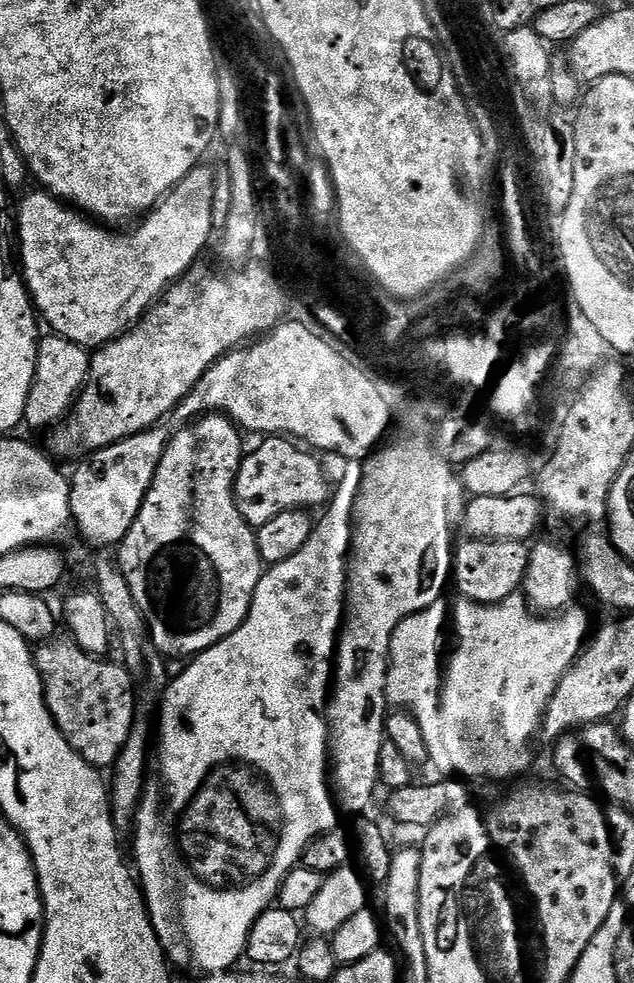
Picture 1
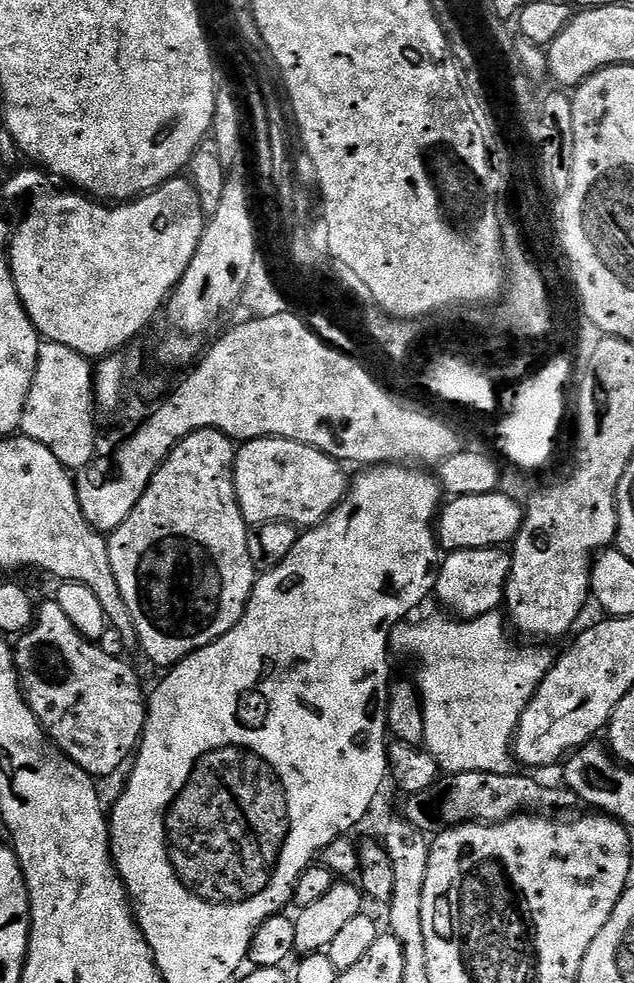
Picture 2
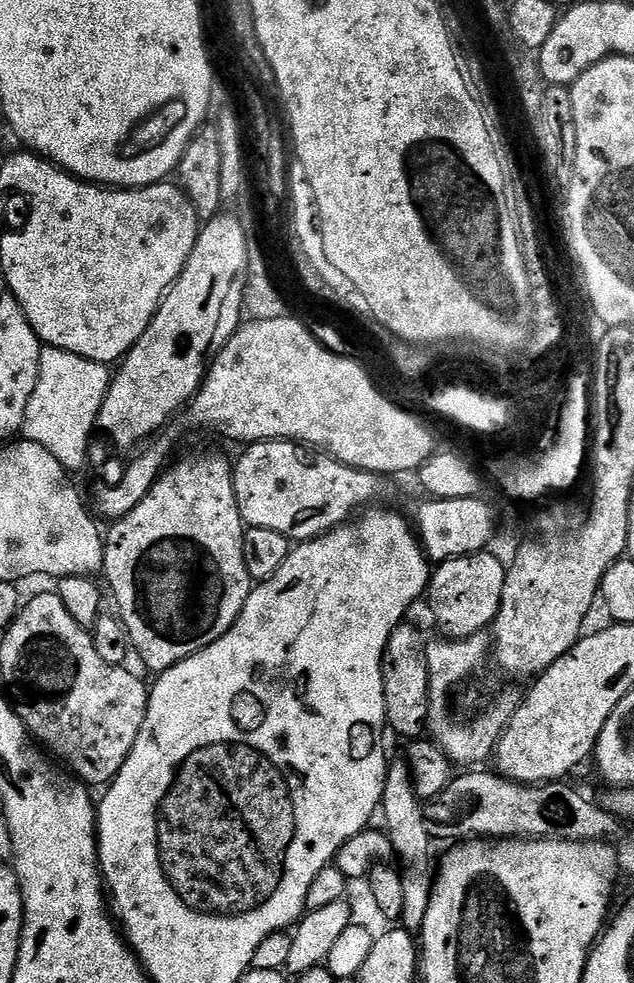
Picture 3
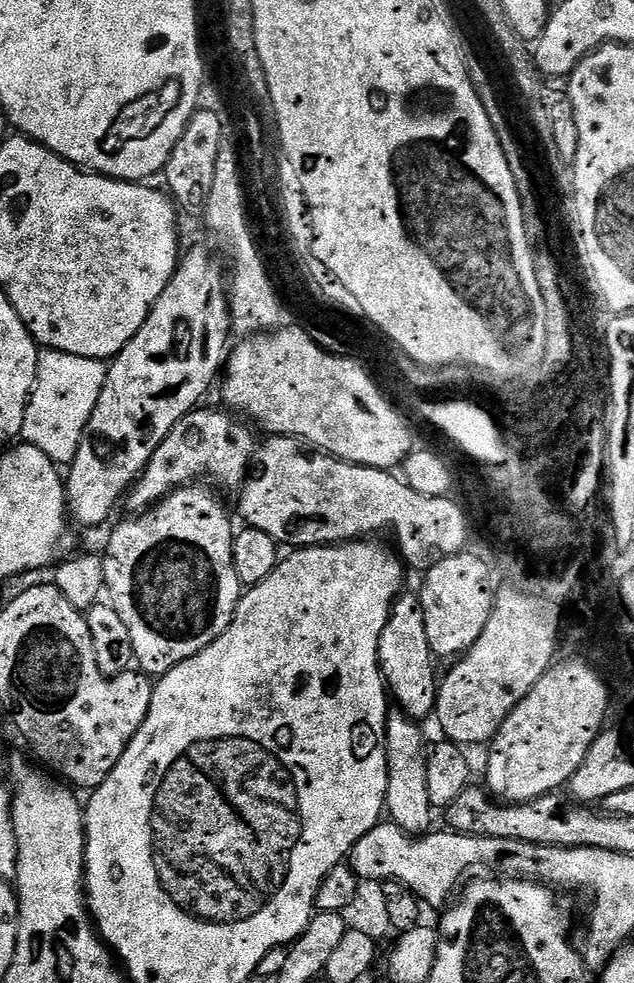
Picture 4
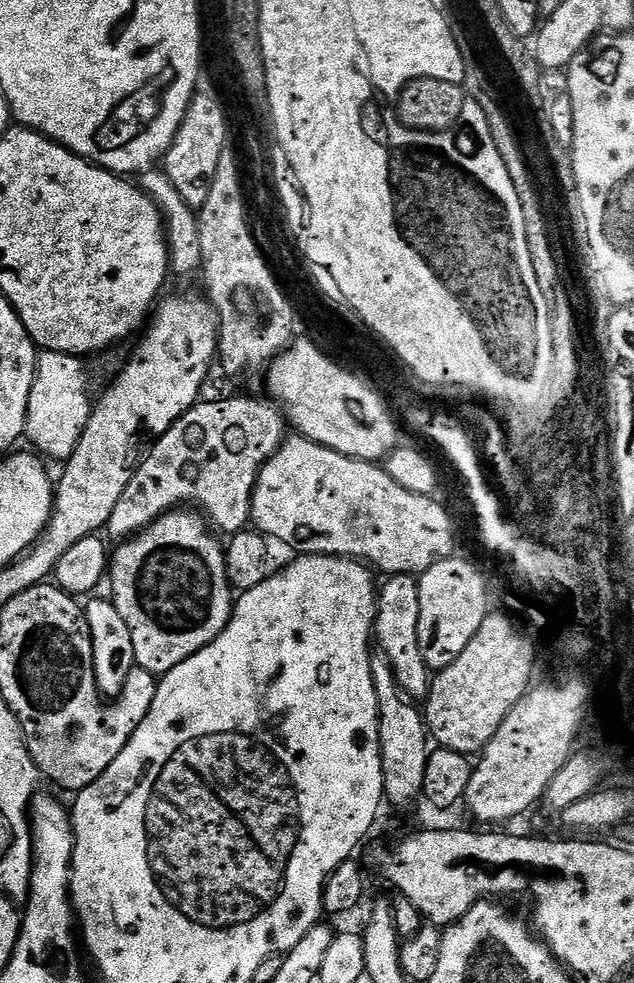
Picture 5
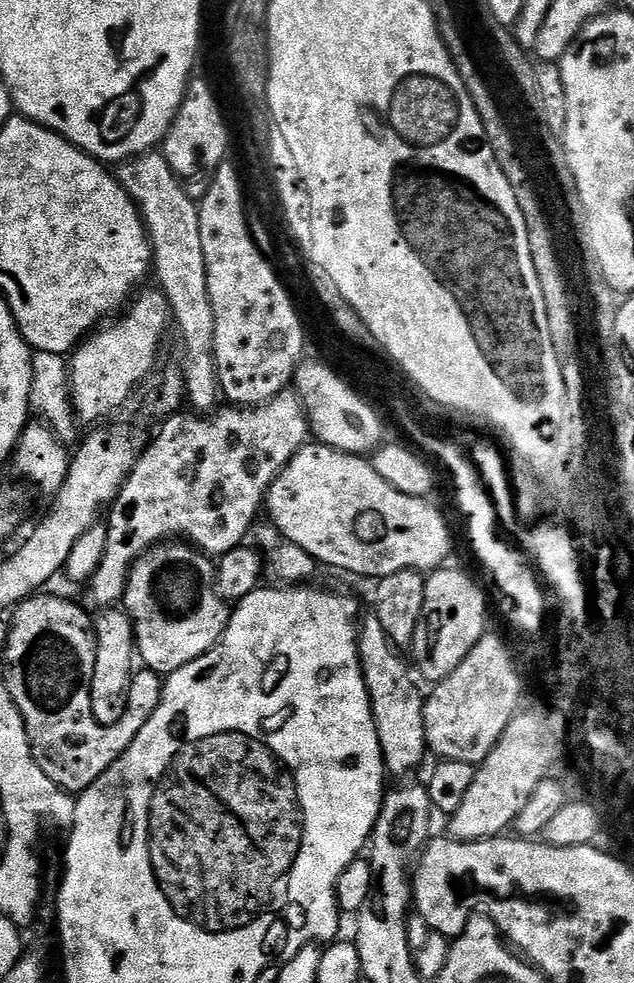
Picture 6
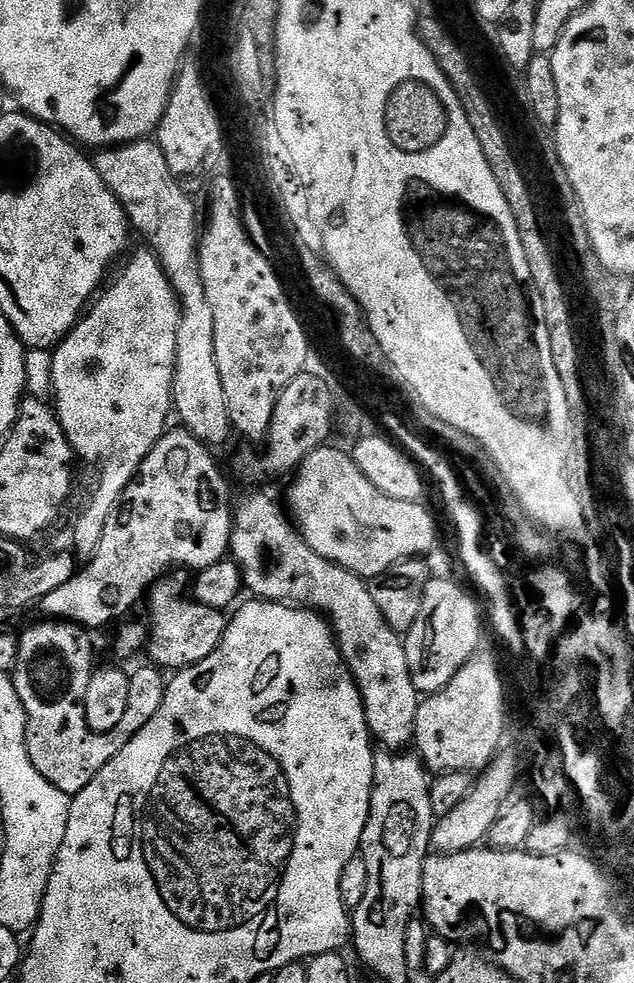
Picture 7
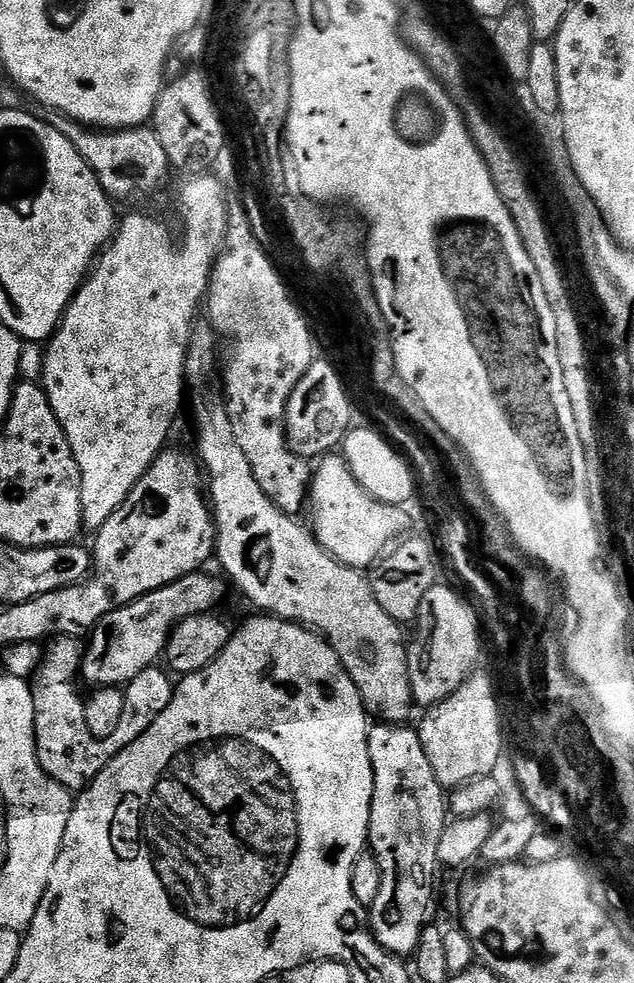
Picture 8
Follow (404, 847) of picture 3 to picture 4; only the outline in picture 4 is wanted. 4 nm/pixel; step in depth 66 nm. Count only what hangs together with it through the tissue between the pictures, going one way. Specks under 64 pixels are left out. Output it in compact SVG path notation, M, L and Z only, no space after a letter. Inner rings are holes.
M399 710L389 711L384 735L386 750L386 798L384 807L391 823L397 824L403 832L424 834L429 831L428 819L434 815L430 794L426 794L426 744L420 733L421 725Z

